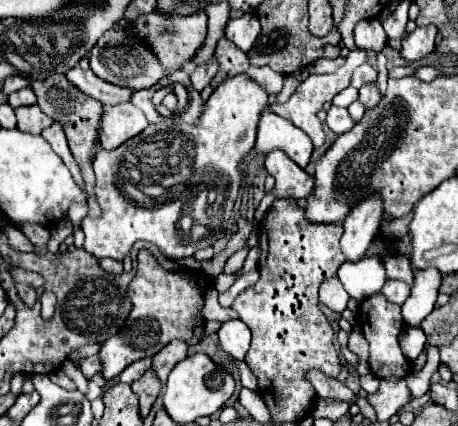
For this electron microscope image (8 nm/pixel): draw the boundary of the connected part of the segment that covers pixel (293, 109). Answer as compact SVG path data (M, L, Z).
M362 49L350 51L350 55L346 57L344 65L342 65L338 71L334 71L334 73L330 73L330 75L310 75L306 81L302 81L302 83L298 85L298 89L292 93L292 97L290 97L284 105L272 105L272 111L278 113L280 117L292 121L292 123L294 123L296 127L300 127L302 131L306 131L306 135L312 139L312 143L314 143L316 149L322 147L322 145L326 143L326 133L324 133L324 127L322 127L322 123L320 123L320 119L318 119L318 111L324 107L326 101L334 99L342 89L346 89L346 87L350 85L350 79L352 79L354 69L358 69L362 63L368 63L366 51L362 51Z

